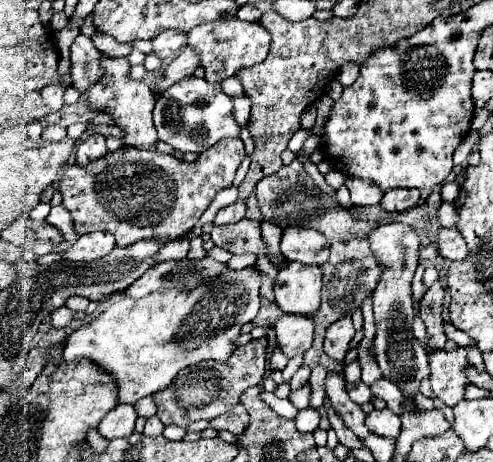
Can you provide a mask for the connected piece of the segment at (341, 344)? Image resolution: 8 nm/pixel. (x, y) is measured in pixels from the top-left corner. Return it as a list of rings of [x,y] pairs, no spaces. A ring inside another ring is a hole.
[[[343,316],[334,322],[326,331],[323,350],[335,362],[343,364],[343,358],[349,350],[349,342],[355,336],[355,328],[351,324],[351,316]]]

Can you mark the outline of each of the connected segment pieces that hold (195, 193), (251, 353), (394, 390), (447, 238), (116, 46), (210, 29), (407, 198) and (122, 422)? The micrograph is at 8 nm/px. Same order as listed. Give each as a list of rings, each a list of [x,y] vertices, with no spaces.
[[[241,138],[217,142],[197,162],[183,162],[161,152],[123,146],[89,166],[69,166],[61,174],[59,192],[63,206],[73,214],[77,234],[107,230],[121,248],[145,238],[157,238],[167,244],[183,238],[207,210],[215,194],[233,184],[245,156]]]
[[[251,340],[249,344],[239,346],[227,362],[203,360],[191,368],[185,368],[165,390],[153,394],[157,402],[159,420],[165,426],[169,424],[189,426],[195,420],[213,420],[225,414],[239,402],[243,390],[261,384],[265,376],[265,362],[267,362],[267,344]]]
[[[379,380],[373,384],[373,394],[383,398],[387,402],[387,408],[393,410],[395,414],[399,414],[403,410],[403,400],[405,400],[405,392],[401,392],[401,388],[395,382],[389,380]]]
[[[443,228],[437,238],[437,248],[439,248],[441,256],[447,260],[465,260],[469,256],[465,240],[455,230]]]
[[[95,32],[95,36],[93,36],[93,44],[107,58],[127,58],[131,54],[131,48],[127,48],[125,44],[119,44],[115,38],[99,34],[99,32]]]
[[[219,18],[215,22],[205,22],[189,32],[189,46],[201,54],[201,66],[205,68],[205,78],[217,84],[221,84],[229,76],[235,76],[239,68],[251,68],[259,64],[267,56],[269,44],[271,44],[271,34],[259,22],[241,22],[237,18],[233,20]]]
[[[391,188],[389,192],[385,192],[383,200],[381,200],[381,208],[387,212],[403,212],[409,210],[413,206],[417,206],[421,198],[419,190],[411,190],[411,188]]]
[[[119,404],[111,412],[107,412],[97,430],[105,440],[131,436],[135,430],[135,420],[137,420],[135,408],[131,404]]]

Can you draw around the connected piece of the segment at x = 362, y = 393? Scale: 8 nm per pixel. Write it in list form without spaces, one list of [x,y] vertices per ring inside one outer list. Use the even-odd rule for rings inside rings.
[[[359,382],[353,390],[349,390],[349,396],[351,396],[351,400],[353,400],[355,404],[365,404],[365,402],[373,400],[371,388],[369,388],[367,384],[363,384],[363,382]]]

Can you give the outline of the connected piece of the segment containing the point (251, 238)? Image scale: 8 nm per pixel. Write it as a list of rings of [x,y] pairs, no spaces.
[[[241,220],[237,224],[215,226],[209,234],[215,246],[227,248],[231,254],[251,252],[255,256],[267,256],[267,244],[261,238],[261,224],[257,220]]]

